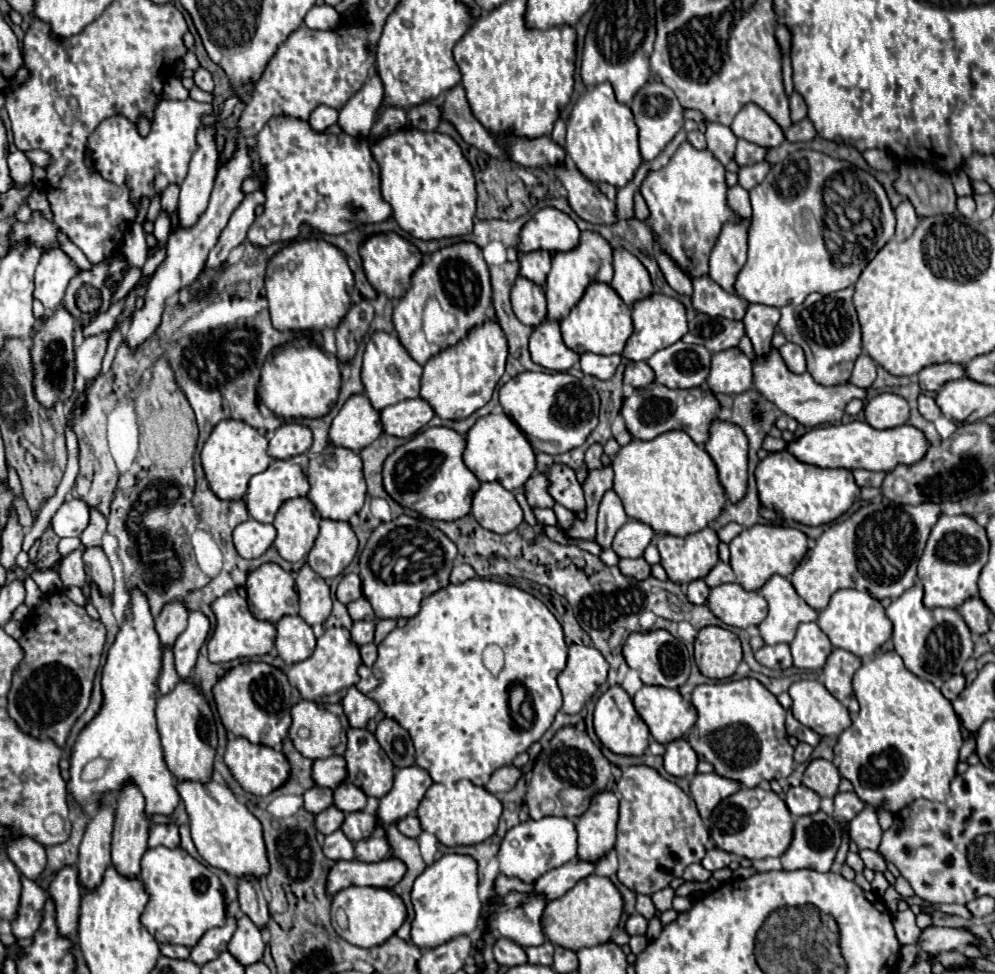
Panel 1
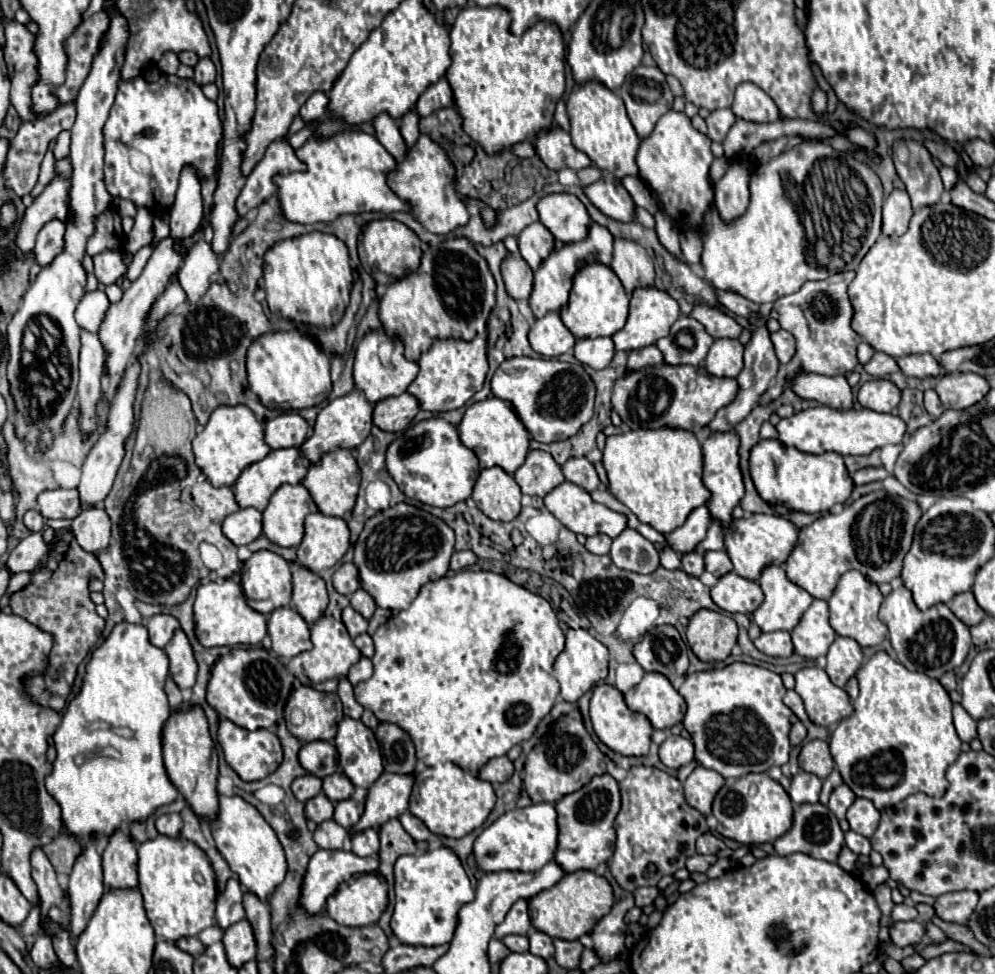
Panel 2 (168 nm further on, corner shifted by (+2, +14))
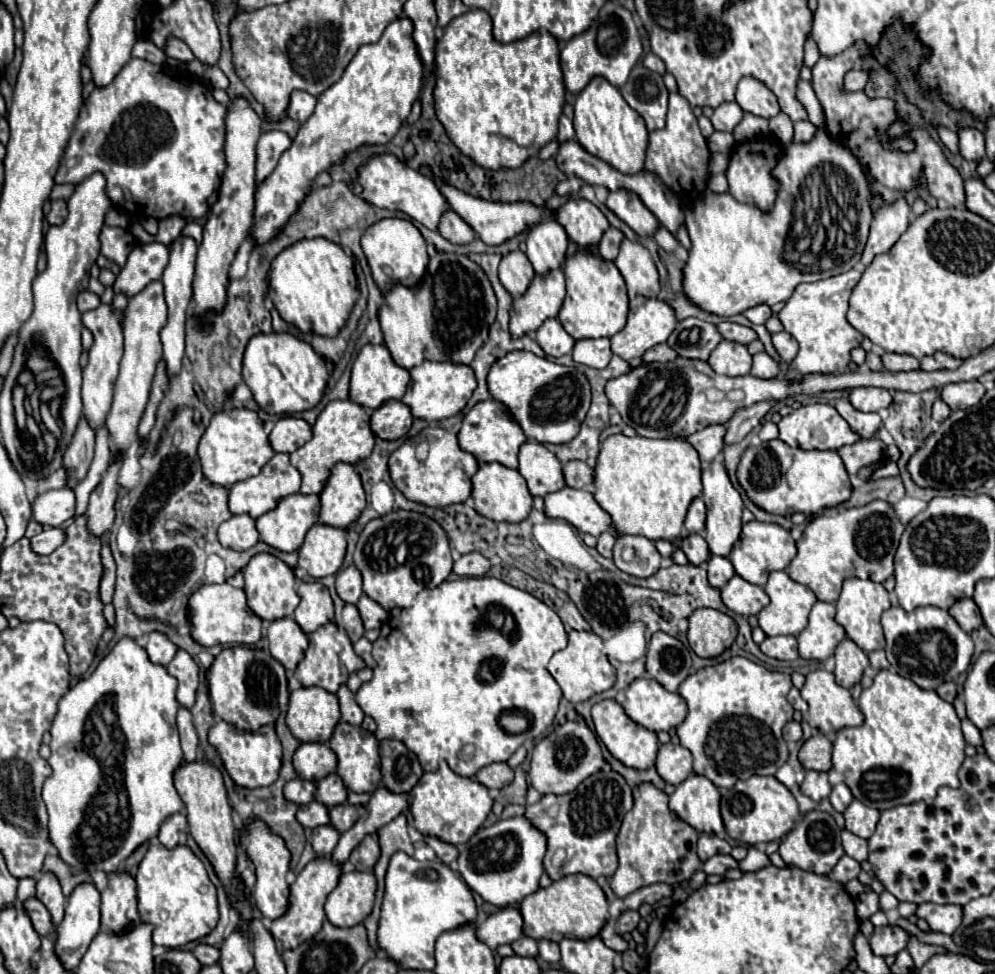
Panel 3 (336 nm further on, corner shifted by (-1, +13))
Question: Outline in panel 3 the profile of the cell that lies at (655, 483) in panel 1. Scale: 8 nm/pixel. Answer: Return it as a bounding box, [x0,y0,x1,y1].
[593,435,703,541]

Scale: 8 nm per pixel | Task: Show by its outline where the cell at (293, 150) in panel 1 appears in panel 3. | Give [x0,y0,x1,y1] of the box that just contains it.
[357,155,451,231]

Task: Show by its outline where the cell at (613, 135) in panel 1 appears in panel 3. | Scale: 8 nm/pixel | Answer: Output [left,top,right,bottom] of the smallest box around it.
[575,77,649,173]

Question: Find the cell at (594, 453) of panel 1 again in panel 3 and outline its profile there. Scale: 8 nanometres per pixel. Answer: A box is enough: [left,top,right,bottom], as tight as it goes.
[597,537,615,557]

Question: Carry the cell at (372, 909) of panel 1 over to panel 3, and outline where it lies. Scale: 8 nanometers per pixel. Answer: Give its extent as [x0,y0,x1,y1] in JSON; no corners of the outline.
[325,871,377,927]

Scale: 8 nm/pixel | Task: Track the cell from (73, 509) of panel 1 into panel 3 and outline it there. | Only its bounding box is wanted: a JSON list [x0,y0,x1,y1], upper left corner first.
[33,487,75,527]

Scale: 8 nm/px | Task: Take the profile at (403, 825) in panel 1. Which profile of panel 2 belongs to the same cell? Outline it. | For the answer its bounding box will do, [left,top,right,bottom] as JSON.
[398,812,432,840]

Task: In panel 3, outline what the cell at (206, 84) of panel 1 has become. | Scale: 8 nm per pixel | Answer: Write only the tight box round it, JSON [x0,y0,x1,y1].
[165,37,195,63]

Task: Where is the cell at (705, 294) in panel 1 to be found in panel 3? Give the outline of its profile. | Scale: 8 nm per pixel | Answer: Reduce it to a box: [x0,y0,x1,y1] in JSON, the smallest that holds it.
[743,305,771,323]

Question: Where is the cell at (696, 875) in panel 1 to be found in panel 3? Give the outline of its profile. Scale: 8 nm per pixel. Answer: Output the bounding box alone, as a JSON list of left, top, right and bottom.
[703,855,739,875]

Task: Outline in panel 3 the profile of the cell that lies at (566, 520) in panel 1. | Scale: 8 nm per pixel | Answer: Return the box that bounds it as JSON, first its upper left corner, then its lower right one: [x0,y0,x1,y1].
[545,487,611,537]

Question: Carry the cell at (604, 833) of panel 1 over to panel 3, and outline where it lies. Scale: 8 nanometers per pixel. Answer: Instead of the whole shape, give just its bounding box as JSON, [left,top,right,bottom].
[523,773,633,881]

